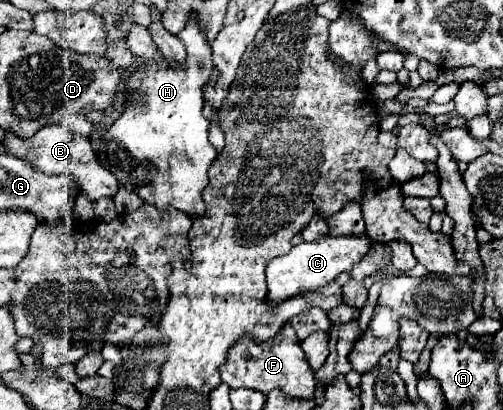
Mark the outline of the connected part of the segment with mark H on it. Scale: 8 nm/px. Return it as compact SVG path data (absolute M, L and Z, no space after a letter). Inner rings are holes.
M194 20L186 24L186 28L178 34L178 38L184 40L188 54L184 64L172 68L168 66L166 60L142 60L142 58L134 60L134 64L130 66L130 76L124 82L124 86L130 88L126 110L104 134L106 144L98 152L98 158L102 166L108 168L118 178L120 186L136 192L146 204L154 206L160 212L166 212L168 208L176 208L188 214L192 220L198 220L204 216L202 190L208 184L208 168L218 156L218 152L208 140L208 120L202 116L202 106L204 106L202 88L208 80L214 80L218 72L212 66L210 44L204 40L204 34L200 32Z

